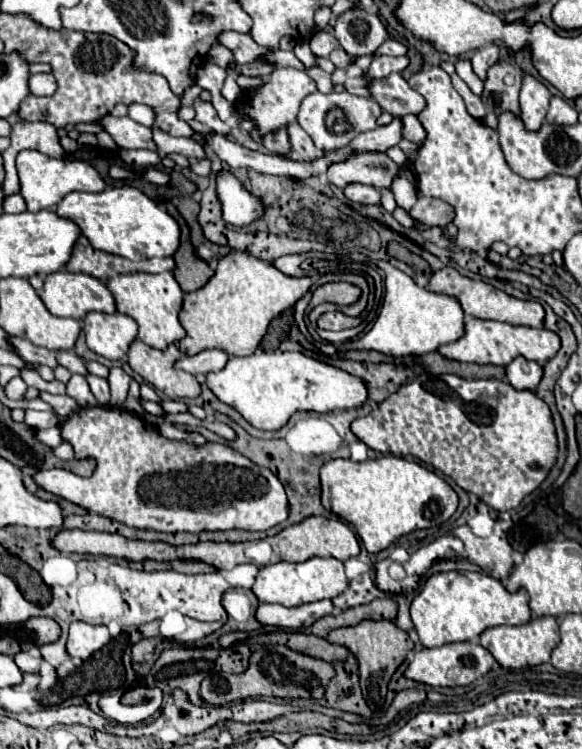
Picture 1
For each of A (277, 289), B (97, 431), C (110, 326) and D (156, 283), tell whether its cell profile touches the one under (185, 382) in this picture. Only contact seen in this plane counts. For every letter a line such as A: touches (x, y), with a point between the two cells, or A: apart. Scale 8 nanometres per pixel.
A: touches (178, 349)
B: apart
C: touches (129, 347)
D: touches (155, 347)

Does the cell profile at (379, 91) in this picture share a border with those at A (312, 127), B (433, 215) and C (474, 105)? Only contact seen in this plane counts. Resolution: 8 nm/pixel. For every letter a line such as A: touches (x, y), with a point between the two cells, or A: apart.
A: touches (376, 103)
B: apart
C: apart

